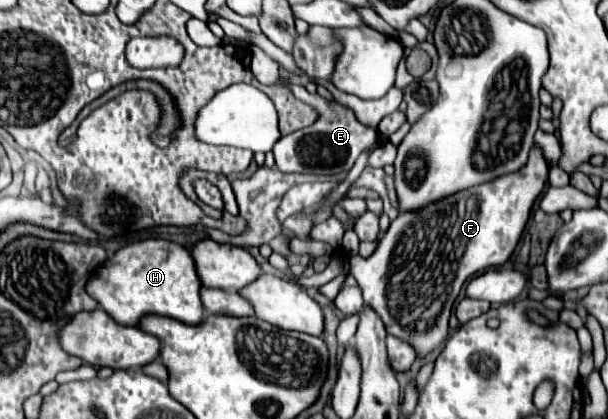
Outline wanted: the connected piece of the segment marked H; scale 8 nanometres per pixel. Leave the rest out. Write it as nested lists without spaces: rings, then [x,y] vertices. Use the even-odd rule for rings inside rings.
[[[146,239],[122,247],[104,263],[104,269],[90,279],[90,287],[86,287],[114,321],[134,327],[140,325],[144,315],[162,315],[188,325],[200,325],[206,317],[200,289],[202,281],[196,273],[192,253],[164,239]]]

